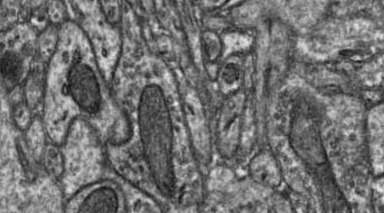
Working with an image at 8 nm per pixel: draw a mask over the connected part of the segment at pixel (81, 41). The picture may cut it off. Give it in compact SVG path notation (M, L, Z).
M68 18L59 25L57 47L46 67L45 92L40 116L48 142L58 147L61 147L66 141L70 124L75 118L84 119L95 130L102 145L124 143L131 135L128 117L111 95L110 85L105 82L97 66L95 53L87 34L76 22Z

